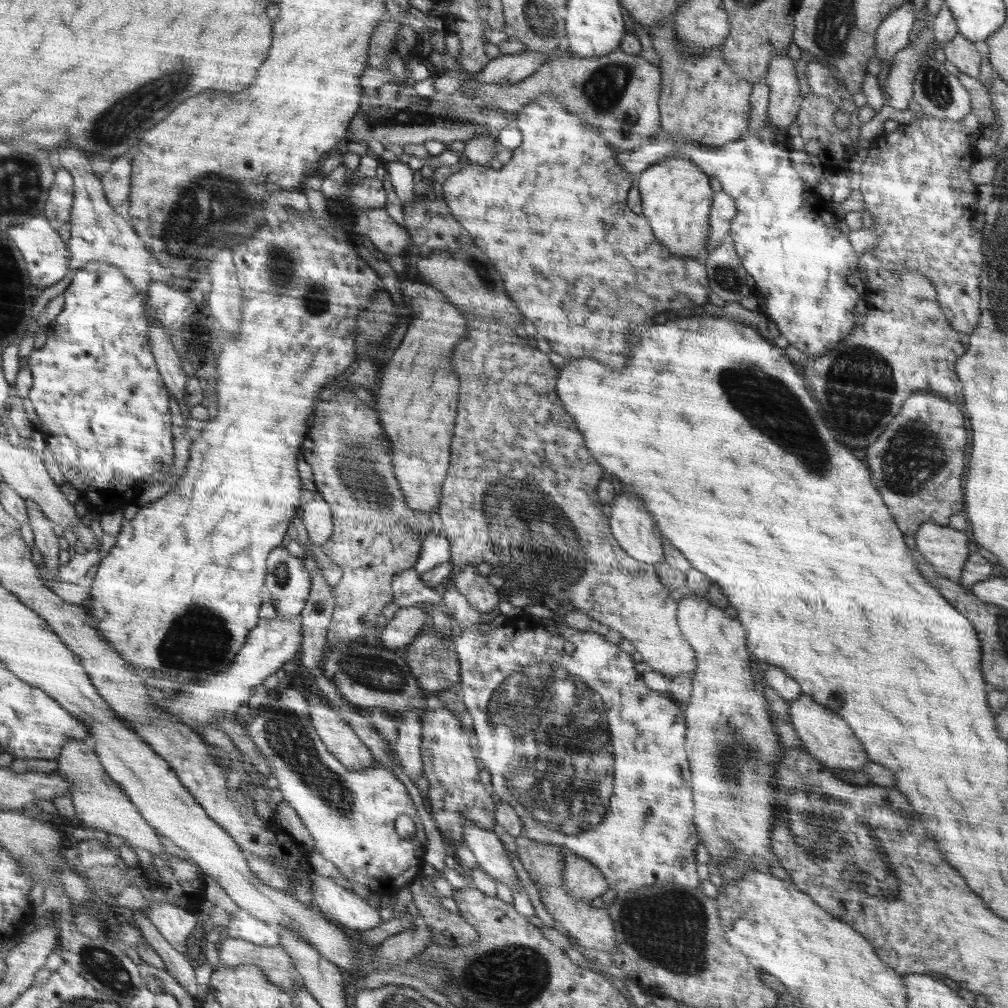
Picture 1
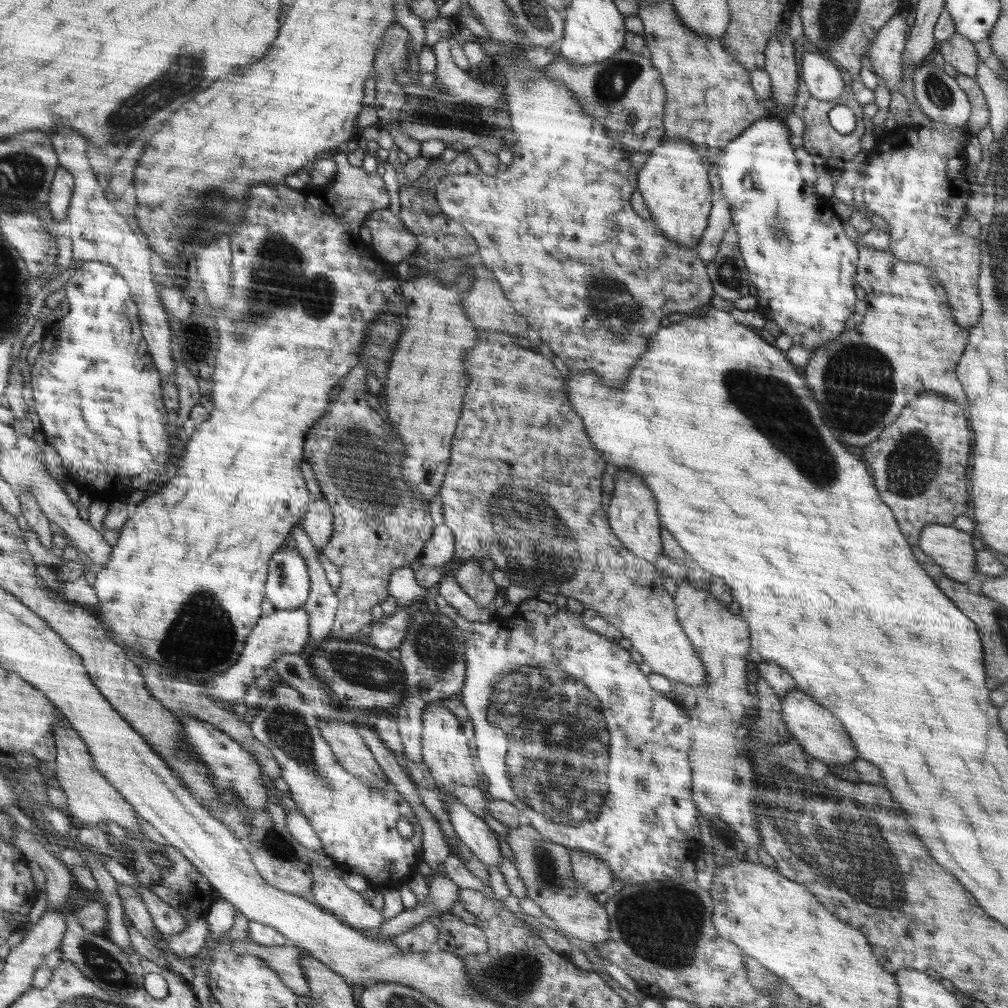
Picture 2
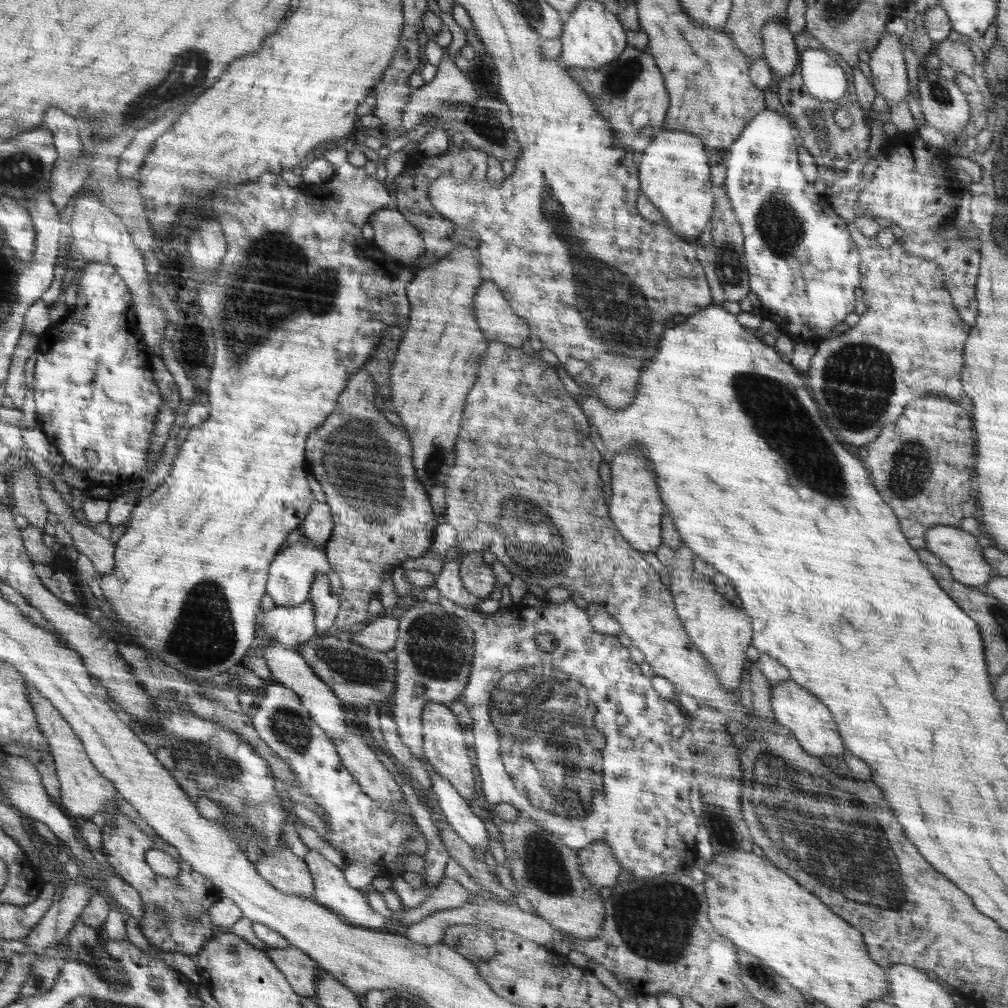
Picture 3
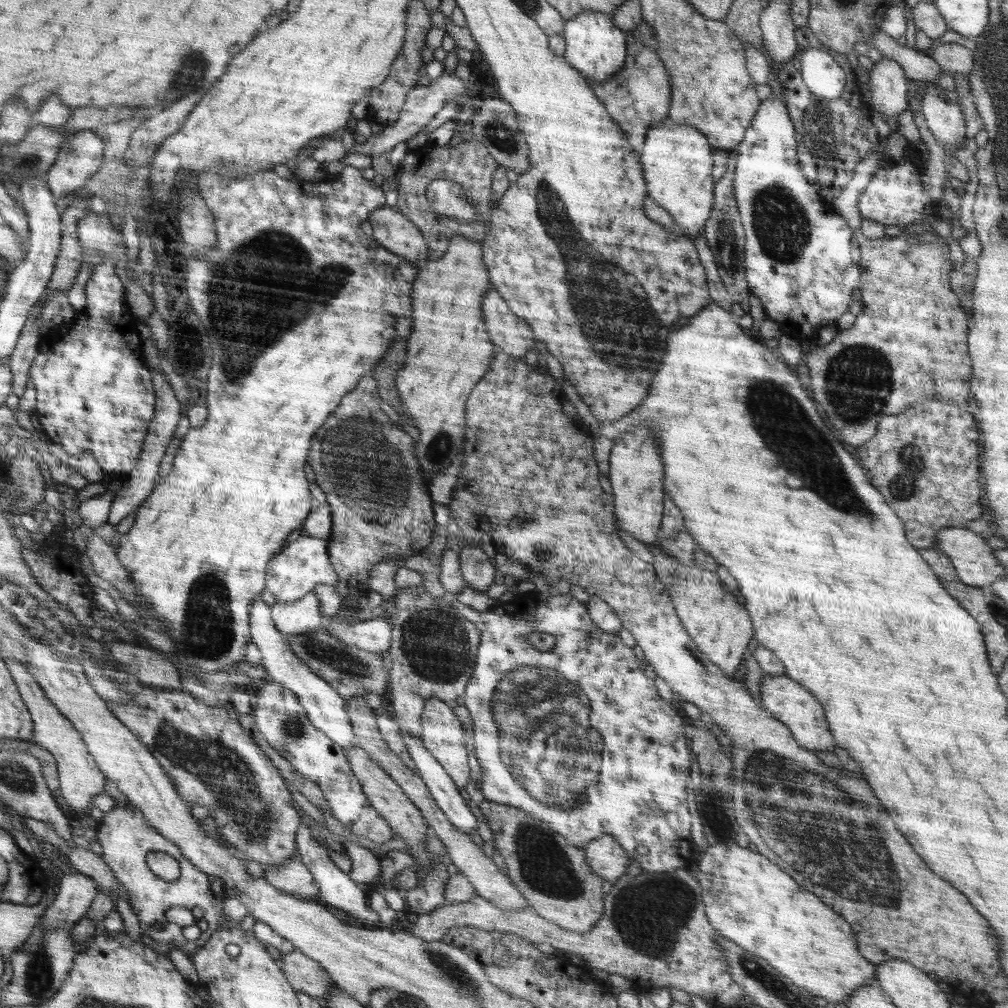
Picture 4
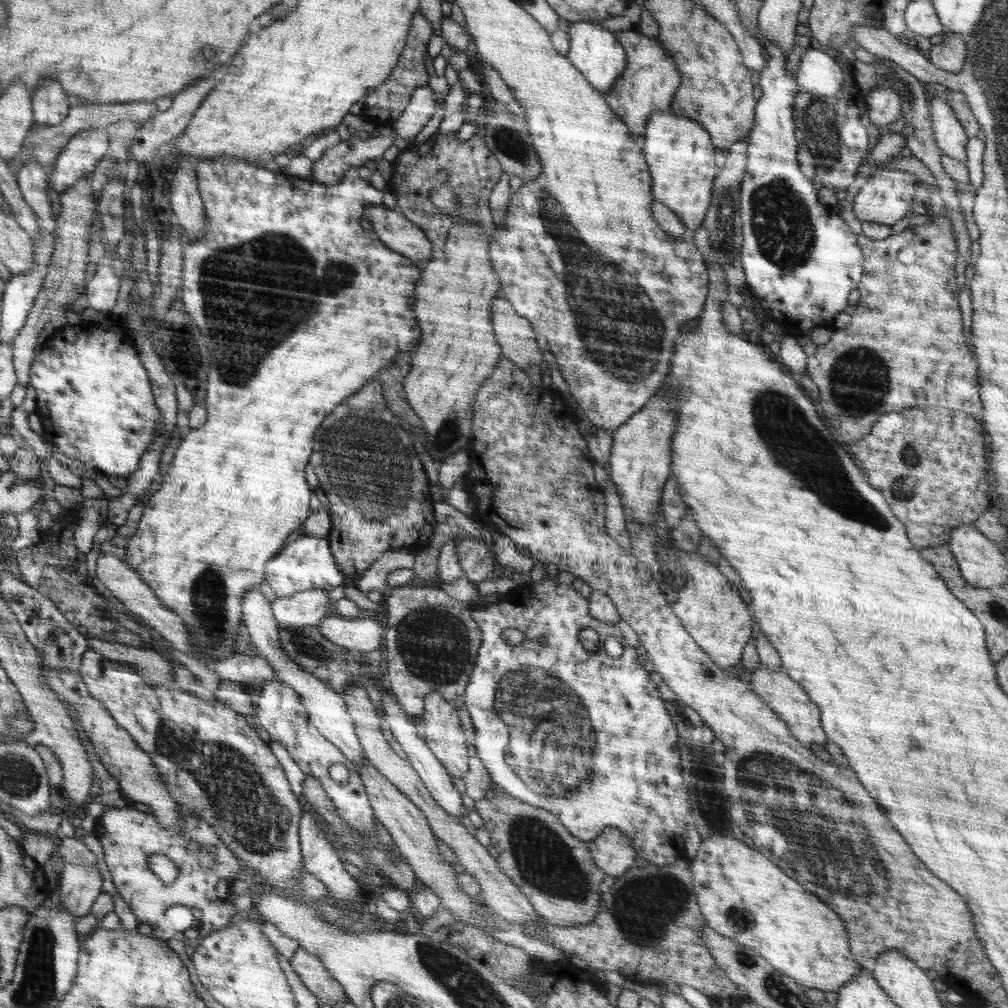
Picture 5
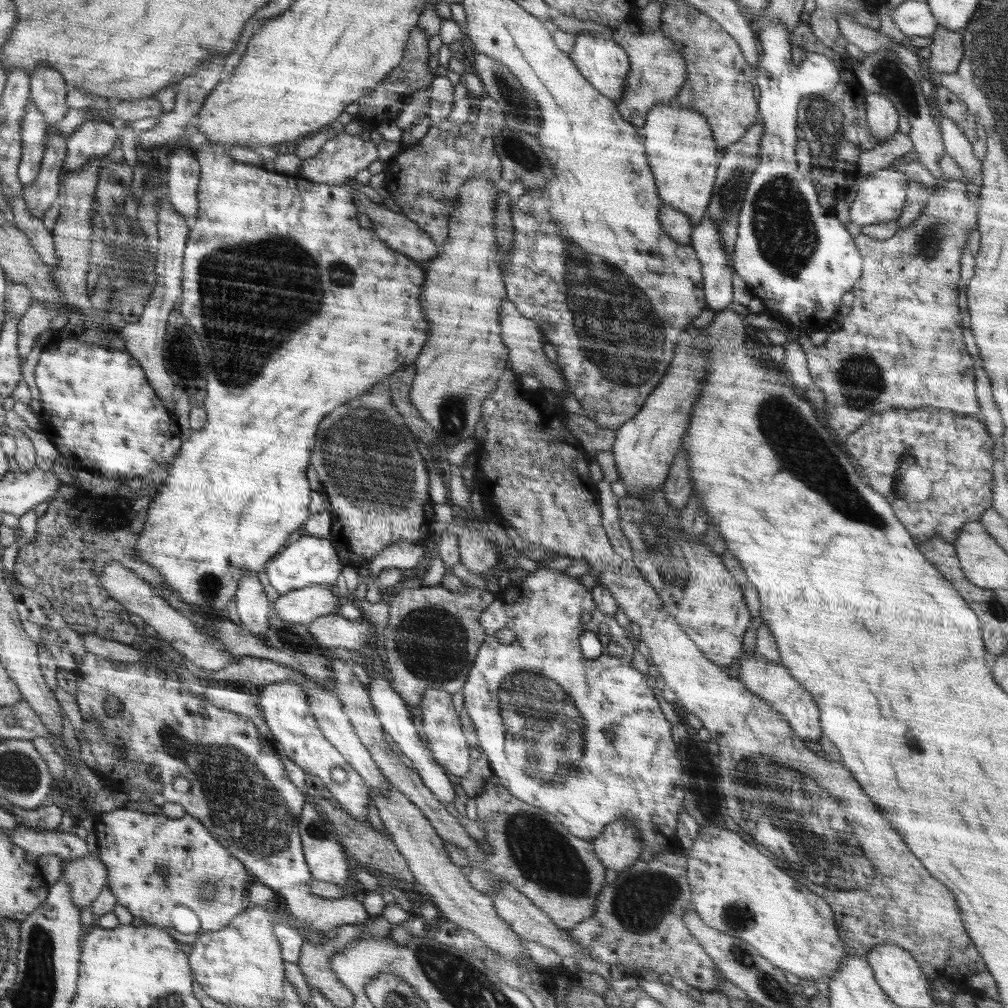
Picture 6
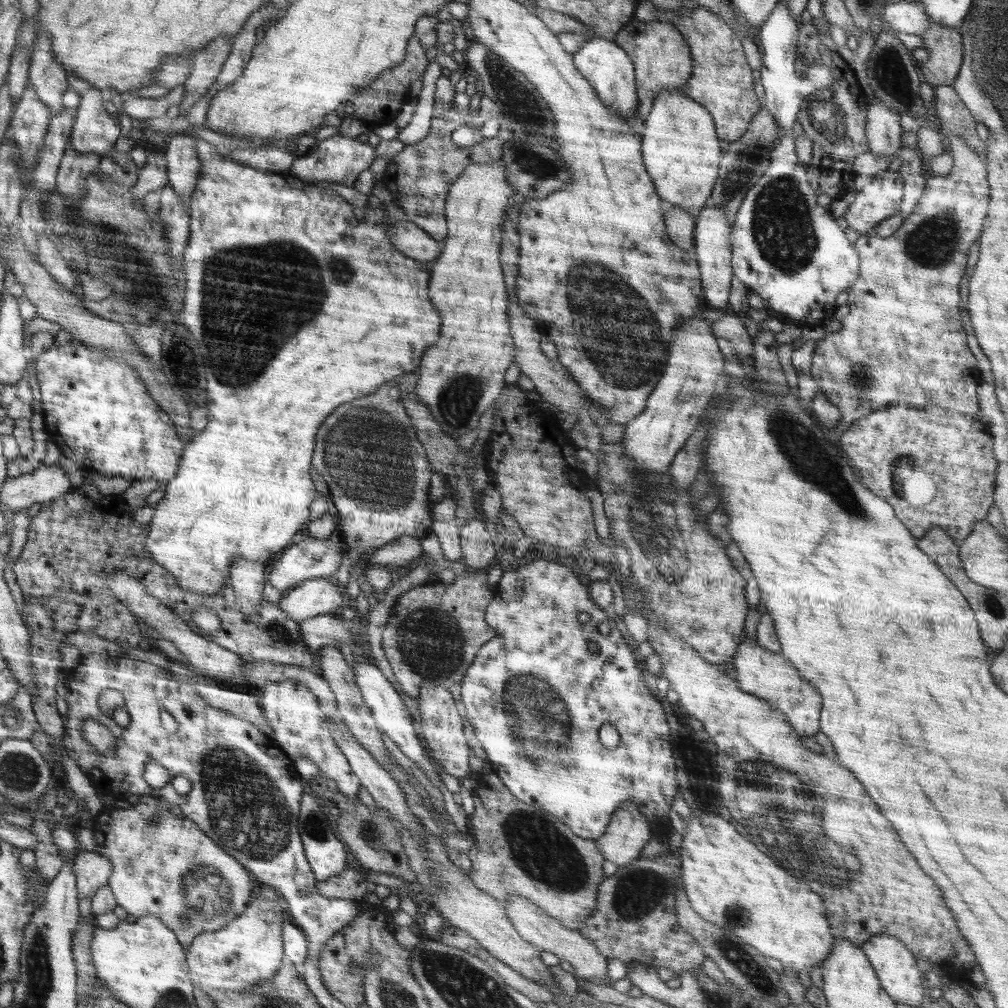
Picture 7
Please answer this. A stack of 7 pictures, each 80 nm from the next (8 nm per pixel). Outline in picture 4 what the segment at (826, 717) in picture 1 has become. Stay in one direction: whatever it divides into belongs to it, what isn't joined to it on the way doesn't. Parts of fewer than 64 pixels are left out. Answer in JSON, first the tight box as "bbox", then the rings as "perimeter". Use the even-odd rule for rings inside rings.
{"bbox":[760,675,837,753],"perimeter":[[[764,675],[760,686],[763,708],[769,712],[772,718],[780,720],[792,733],[796,742],[814,753],[820,751],[834,752],[837,746],[833,739],[822,706],[816,702],[816,698],[806,691],[800,684],[784,675]]]}

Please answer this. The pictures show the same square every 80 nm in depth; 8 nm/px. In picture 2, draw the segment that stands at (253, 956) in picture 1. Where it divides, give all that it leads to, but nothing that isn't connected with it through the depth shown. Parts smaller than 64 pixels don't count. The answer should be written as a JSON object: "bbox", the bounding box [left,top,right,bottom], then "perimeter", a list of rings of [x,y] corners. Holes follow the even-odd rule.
{"bbox":[231,941,310,997],"perimeter":[[[231,941],[232,950],[237,955],[251,954],[260,957],[267,965],[272,967],[276,972],[276,976],[295,991],[296,994],[301,994],[303,997],[309,997],[310,987],[304,972],[302,972],[301,952],[299,947],[292,944],[278,945],[275,947],[264,946],[254,941]]]}

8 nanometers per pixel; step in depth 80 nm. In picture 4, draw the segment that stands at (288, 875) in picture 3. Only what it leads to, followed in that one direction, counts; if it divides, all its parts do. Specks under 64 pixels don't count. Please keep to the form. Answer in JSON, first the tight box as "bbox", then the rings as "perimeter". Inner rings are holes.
{"bbox":[264,855,318,899],"perimeter":[[[299,855],[287,860],[285,864],[279,864],[279,866],[264,866],[264,873],[264,878],[272,886],[279,887],[283,892],[302,899],[317,899],[318,883],[300,860]]]}

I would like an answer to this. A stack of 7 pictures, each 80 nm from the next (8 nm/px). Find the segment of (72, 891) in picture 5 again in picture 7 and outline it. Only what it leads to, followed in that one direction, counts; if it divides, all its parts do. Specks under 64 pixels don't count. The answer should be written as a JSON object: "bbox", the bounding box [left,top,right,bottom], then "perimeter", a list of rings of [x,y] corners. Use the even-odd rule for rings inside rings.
{"bbox":[73,851,114,897],"perimeter":[[[82,851],[73,860],[73,871],[77,878],[78,896],[90,897],[107,884],[114,867],[104,855],[95,851]]]}

